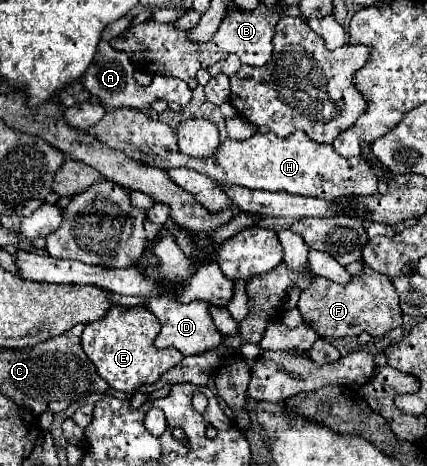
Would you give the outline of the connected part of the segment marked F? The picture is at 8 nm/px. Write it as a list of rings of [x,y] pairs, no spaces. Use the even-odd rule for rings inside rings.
[[[367,265],[363,275],[353,277],[353,281],[345,287],[325,277],[315,277],[311,287],[299,295],[297,309],[301,311],[305,323],[315,329],[321,337],[357,337],[363,331],[373,337],[383,337],[403,323],[399,299],[393,291],[389,277],[373,271]]]

